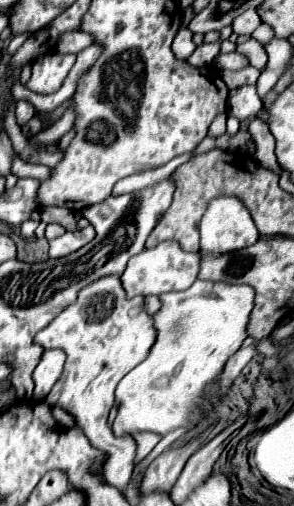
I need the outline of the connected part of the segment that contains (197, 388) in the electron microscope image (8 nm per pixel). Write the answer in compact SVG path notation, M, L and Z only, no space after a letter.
M195 280L187 290L179 292L165 292L161 294L161 310L153 316L157 328L157 342L151 348L147 360L135 366L125 378L119 382L115 390L115 402L119 406L119 414L113 422L113 432L133 434L141 430L151 430L159 434L167 434L177 426L185 426L189 422L191 410L201 404L203 388L217 380L225 362L235 354L245 336L245 326L249 320L249 312L253 310L253 288L245 284L225 284L225 282L211 282L211 280Z

